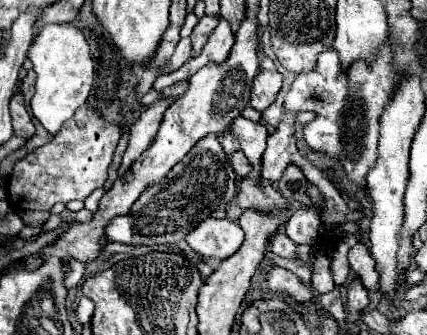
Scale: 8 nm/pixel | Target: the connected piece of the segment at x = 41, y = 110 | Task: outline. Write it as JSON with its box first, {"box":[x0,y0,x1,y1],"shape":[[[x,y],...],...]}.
{"box":[29,24,95,134],"shape":[[[47,24],[47,28],[41,30],[29,46],[29,60],[37,72],[35,96],[31,98],[33,116],[55,134],[73,116],[73,112],[85,104],[91,92],[95,62],[91,58],[89,44],[83,32],[73,24]]]}

